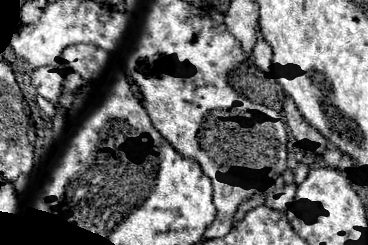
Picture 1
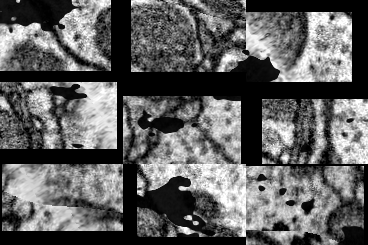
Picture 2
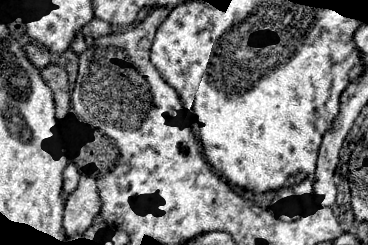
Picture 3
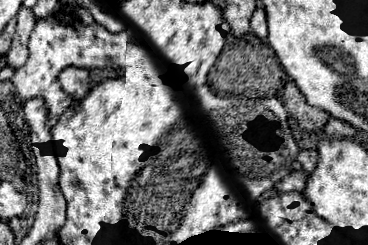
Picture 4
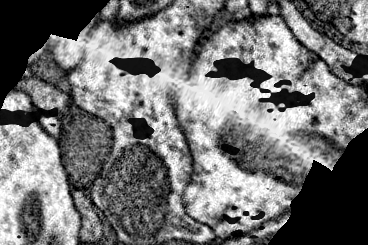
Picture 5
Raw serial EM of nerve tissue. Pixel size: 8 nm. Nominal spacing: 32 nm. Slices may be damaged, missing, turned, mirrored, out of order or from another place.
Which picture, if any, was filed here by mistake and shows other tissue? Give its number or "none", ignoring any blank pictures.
none

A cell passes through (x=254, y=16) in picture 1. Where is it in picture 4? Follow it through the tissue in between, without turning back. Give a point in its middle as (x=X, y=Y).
(x=241, y=2)

